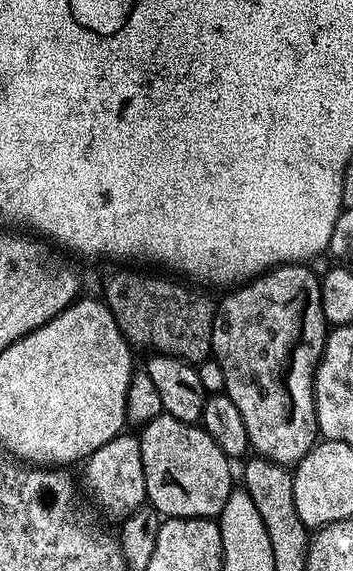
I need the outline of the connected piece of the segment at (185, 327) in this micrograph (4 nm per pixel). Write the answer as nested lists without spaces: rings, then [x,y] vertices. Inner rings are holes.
[[[117,271],[105,283],[103,302],[109,306],[115,321],[121,326],[121,332],[134,348],[150,347],[150,352],[178,355],[194,365],[204,363],[213,355],[215,299],[193,287],[184,287],[165,275],[148,275],[145,271]]]

